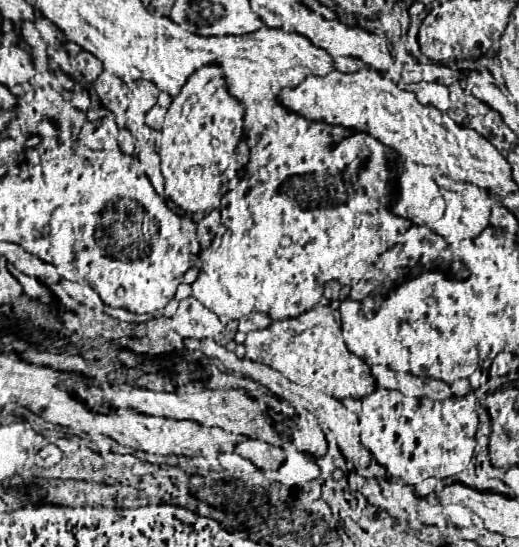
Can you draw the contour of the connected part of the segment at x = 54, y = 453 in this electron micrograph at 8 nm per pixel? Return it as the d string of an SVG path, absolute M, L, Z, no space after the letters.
M46 444L42 450L36 452L36 456L34 456L34 466L36 466L38 470L46 470L46 468L58 464L60 460L62 460L60 448L54 446L54 444Z

